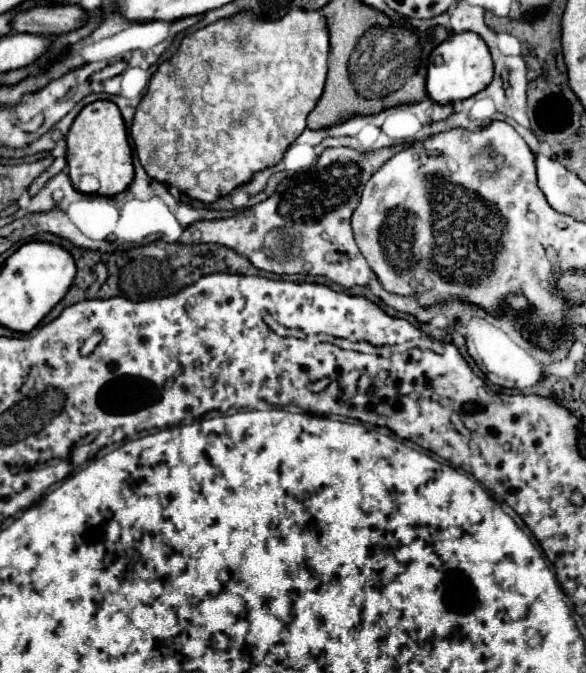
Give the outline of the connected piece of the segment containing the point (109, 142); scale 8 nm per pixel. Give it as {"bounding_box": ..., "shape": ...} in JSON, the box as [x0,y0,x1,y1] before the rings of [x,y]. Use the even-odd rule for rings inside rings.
{"bounding_box":[66,101,134,197],"shape":[[[94,101],[86,105],[80,115],[74,119],[70,131],[66,135],[67,151],[66,161],[68,175],[72,185],[78,187],[82,175],[94,175],[100,181],[98,195],[114,197],[128,189],[134,179],[132,167],[132,151],[128,145],[128,135],[124,127],[124,119],[118,107],[110,101]]]}

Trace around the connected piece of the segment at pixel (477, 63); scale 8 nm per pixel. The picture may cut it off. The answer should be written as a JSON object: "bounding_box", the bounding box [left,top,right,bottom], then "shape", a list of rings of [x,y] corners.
{"bounding_box":[426,33,492,105],"shape":[[[454,33],[448,41],[440,43],[432,55],[426,77],[426,91],[438,105],[450,105],[484,91],[492,81],[492,57],[486,43],[476,33]]]}

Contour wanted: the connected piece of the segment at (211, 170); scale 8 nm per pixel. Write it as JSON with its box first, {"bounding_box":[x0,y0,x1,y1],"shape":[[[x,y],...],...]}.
{"bounding_box":[130,9,328,205],"shape":[[[290,9],[278,21],[258,21],[252,13],[240,13],[236,17],[222,19],[204,29],[198,29],[192,35],[186,35],[182,39],[178,51],[172,55],[172,59],[164,61],[156,69],[156,73],[150,79],[146,95],[142,97],[140,105],[136,107],[130,135],[136,145],[136,153],[138,153],[138,159],[144,167],[144,171],[148,173],[148,177],[152,177],[160,183],[168,183],[170,187],[176,187],[180,193],[186,193],[190,199],[202,201],[206,205],[216,201],[218,197],[230,195],[236,187],[246,185],[254,177],[254,173],[274,167],[284,157],[284,149],[288,149],[300,137],[300,133],[306,129],[306,117],[316,107],[316,103],[322,95],[322,89],[324,89],[326,61],[328,61],[328,27],[326,27],[326,19],[324,19],[322,11]]]}

